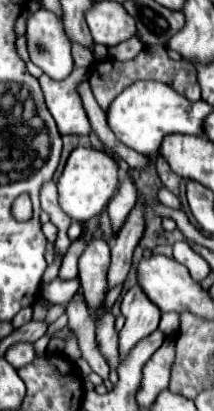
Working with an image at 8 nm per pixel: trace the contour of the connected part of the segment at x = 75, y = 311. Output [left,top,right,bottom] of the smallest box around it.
[66,297,110,379]

